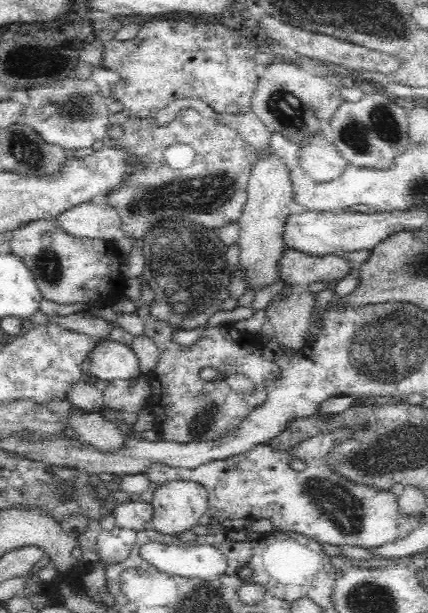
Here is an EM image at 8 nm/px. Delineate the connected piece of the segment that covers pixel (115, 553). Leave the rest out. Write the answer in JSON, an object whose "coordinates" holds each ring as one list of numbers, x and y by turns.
{"coordinates":[[115,524,113,529,102,529,97,535,96,546,100,559,107,564,123,561,135,545,138,536,137,527,121,527]]}

